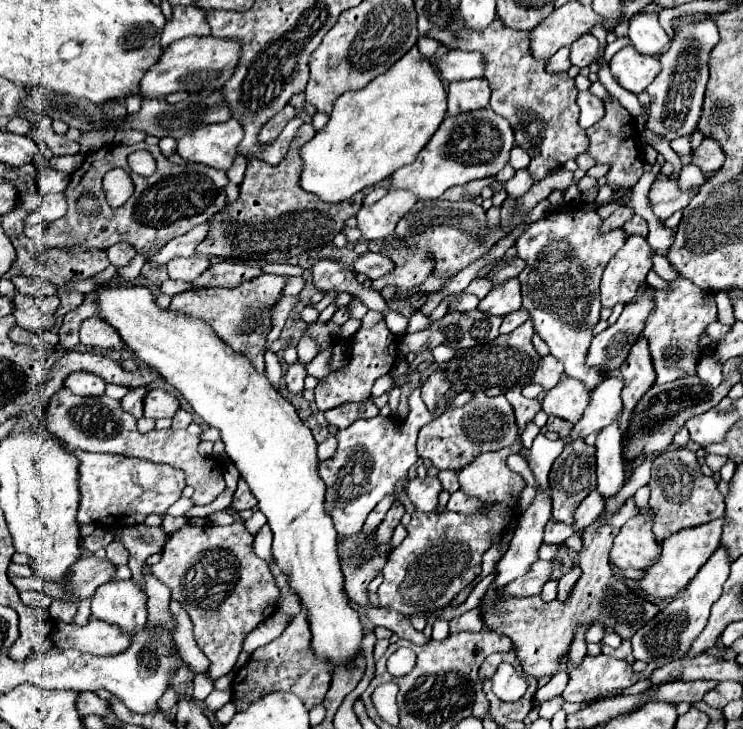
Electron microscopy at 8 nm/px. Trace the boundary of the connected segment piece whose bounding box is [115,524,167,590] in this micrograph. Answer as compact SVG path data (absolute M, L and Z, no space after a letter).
M139 524L139 526L131 526L131 528L123 528L115 540L121 540L125 544L125 548L129 550L131 558L129 558L129 568L133 572L133 582L143 590L143 582L145 582L145 576L143 576L143 564L145 564L145 558L155 554L155 552L161 552L163 548L163 542L167 540L167 534L163 528L147 528L145 524Z

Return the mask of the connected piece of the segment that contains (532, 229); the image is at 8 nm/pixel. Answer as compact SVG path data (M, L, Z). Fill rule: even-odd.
M573 208L571 210L553 210L545 218L537 222L529 222L523 228L523 234L515 240L517 256L525 260L525 270L519 274L521 292L523 292L523 308L531 314L535 332L547 342L551 354L565 364L565 372L571 378L579 378L589 390L595 390L603 382L603 374L595 368L585 368L585 354L591 344L591 328L599 322L599 282L601 274L607 266L607 262L623 248L627 242L627 232L623 228L615 228L607 234L599 232L599 226L603 224L603 218L597 214L597 210L585 210L585 208Z

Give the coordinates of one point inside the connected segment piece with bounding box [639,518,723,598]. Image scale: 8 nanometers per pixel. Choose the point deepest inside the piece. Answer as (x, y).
(684, 553)

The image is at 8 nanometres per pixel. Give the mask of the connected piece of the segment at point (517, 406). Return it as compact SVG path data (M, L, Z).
M513 388L511 392L507 392L507 400L511 402L513 410L515 410L516 423L519 428L519 438L523 433L527 423L531 422L537 410L541 408L541 404L535 398L525 398L521 394L521 388Z

